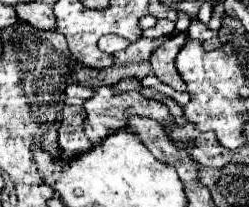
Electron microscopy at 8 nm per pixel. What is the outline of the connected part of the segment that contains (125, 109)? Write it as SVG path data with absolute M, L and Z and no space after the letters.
M96 86L94 88L94 96L84 102L84 110L86 110L86 116L88 116L88 118L84 118L84 132L90 138L90 142L98 142L98 138L104 138L106 134L112 134L114 130L126 126L126 118L130 118L132 114L154 118L162 126L172 126L174 124L174 118L170 116L168 108L162 102L146 98L140 92L136 92L136 90L114 94L112 86Z

